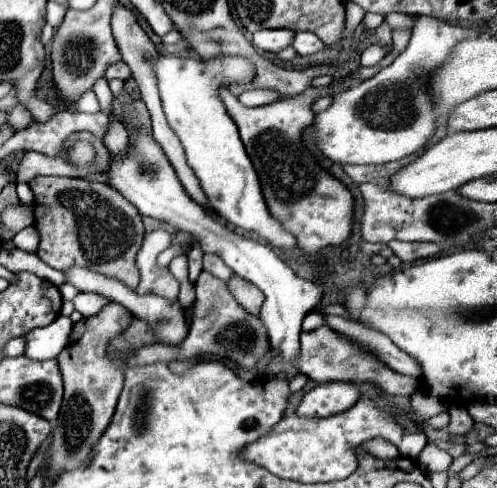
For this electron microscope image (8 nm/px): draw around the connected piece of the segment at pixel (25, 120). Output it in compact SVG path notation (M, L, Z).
M16 106L16 108L12 108L12 110L8 112L8 126L10 126L12 130L26 128L26 126L30 126L32 122L34 122L34 118L32 118L32 114L30 114L30 110L28 110L26 106Z

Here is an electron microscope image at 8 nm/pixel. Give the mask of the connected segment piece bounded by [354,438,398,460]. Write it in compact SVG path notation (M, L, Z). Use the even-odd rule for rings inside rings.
M380 438L370 440L370 442L364 442L364 444L356 446L354 452L356 452L356 450L362 450L362 452L366 452L366 454L372 454L372 456L384 458L384 460L394 460L394 458L398 458L398 448L396 448L394 444L390 444L390 442L382 442Z

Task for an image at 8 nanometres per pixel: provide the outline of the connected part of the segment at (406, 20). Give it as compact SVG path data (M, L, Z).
M392 12L384 18L392 28L412 28L412 22L414 18L412 16L406 16L406 14L398 14L398 12Z

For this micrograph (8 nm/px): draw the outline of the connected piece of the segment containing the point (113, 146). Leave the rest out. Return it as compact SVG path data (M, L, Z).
M110 126L104 144L106 144L106 148L112 154L120 154L128 146L128 132L126 132L126 128L124 130L112 130L112 126Z

